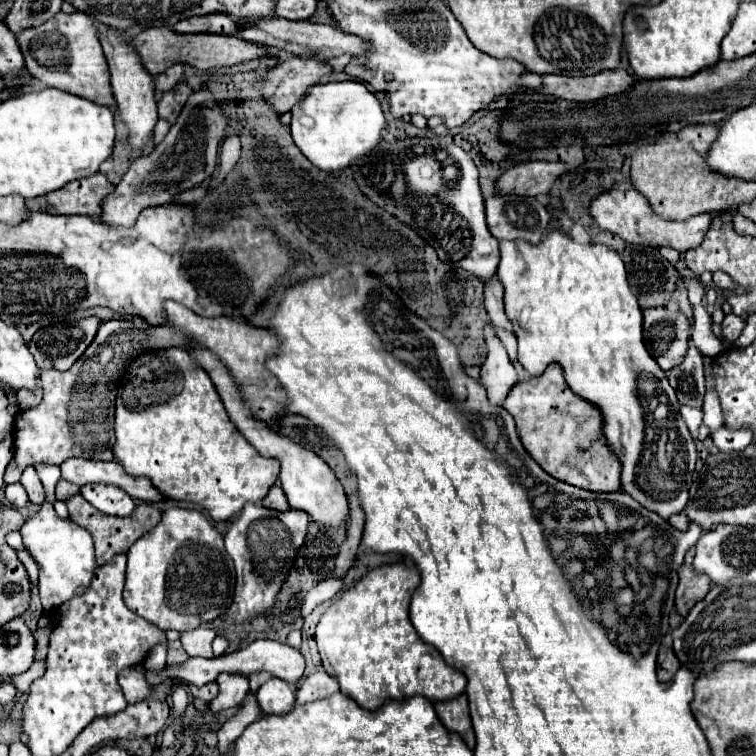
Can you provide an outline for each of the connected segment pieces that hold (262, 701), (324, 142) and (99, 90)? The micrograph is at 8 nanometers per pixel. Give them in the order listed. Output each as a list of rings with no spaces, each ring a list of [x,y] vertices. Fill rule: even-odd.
[[[277,677],[263,683],[257,691],[259,707],[269,713],[289,713],[295,705],[295,693],[289,689],[289,685]]]
[[[329,81],[329,83],[319,83],[313,85],[307,91],[307,97],[297,103],[297,107],[291,109],[293,119],[291,119],[291,135],[295,145],[301,149],[301,153],[315,165],[321,167],[323,171],[329,173],[337,173],[347,169],[353,161],[365,157],[369,151],[373,151],[377,147],[377,143],[381,143],[383,139],[383,131],[387,127],[385,115],[383,115],[383,107],[379,103],[379,99],[375,97],[375,93],[371,93],[363,83],[359,81]]]
[[[59,11],[49,21],[45,21],[45,25],[19,31],[17,43],[23,53],[27,71],[33,77],[37,77],[43,85],[55,87],[71,95],[85,97],[99,105],[115,107],[111,85],[109,85],[107,61],[101,51],[97,27],[89,15],[79,13],[79,11],[75,13]]]

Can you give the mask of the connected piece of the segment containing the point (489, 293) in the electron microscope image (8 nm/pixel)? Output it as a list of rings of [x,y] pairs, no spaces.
[[[493,279],[493,283],[489,283],[489,287],[485,287],[485,309],[487,309],[489,321],[491,321],[497,329],[513,331],[513,323],[509,321],[509,317],[507,317],[507,313],[505,313],[503,287],[501,287],[499,279]]]

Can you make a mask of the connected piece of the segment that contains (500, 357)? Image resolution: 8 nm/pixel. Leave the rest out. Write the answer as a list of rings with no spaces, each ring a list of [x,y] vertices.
[[[485,323],[483,333],[487,343],[487,359],[481,365],[481,383],[487,389],[489,401],[501,405],[511,387],[517,383],[517,373],[507,357],[503,341],[495,333],[495,327],[491,323]]]

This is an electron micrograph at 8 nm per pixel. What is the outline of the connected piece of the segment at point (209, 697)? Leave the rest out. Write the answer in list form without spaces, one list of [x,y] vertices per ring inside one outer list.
[[[216,681],[209,682],[201,687],[190,683],[187,684],[189,685],[190,692],[194,699],[201,699],[207,703],[210,703],[219,691]]]

